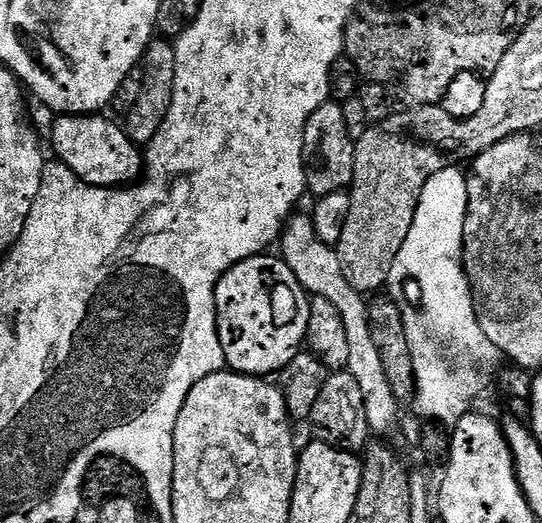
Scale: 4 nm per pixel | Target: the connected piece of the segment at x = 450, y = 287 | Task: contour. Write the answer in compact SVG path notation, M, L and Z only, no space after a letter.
M453 167L438 171L438 175L430 175L420 192L418 207L414 211L414 223L402 243L402 251L398 251L394 259L394 267L390 267L388 276L389 286L413 281L420 288L420 310L417 313L404 313L406 343L410 347L416 381L414 402L416 401L416 409L422 416L429 417L432 423L448 425L447 427L455 426L475 406L472 404L484 389L485 374L488 371L484 365L459 365L456 356L465 353L468 357L485 357L488 361L497 360L498 357L496 348L492 346L490 339L486 339L476 319L476 306L472 303L472 291L468 287L468 277L464 274L462 230L468 214L468 182L465 174L460 174L460 171Z

